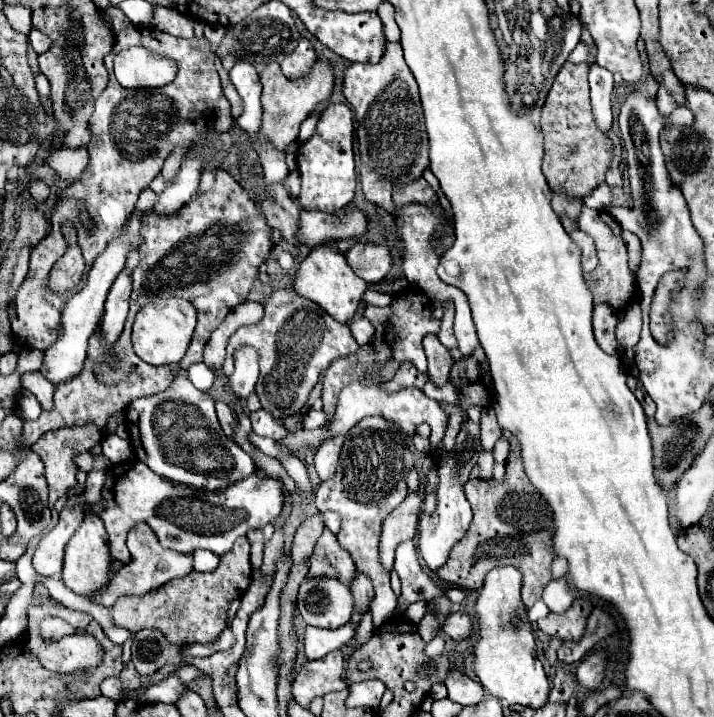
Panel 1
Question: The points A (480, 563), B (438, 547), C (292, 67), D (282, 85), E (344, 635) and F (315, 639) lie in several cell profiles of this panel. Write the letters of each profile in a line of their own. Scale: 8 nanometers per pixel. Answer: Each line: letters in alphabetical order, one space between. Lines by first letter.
A
B
C
D
E F

